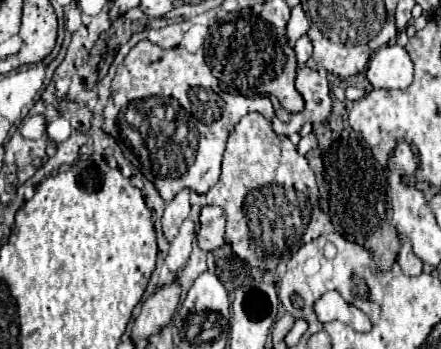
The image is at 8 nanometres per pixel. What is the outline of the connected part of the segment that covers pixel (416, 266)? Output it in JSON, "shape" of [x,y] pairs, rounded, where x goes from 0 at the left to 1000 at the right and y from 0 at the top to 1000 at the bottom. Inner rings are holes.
{"shape":[[[930,691],[912,696],[907,731],[902,731],[902,754],[907,754],[907,765],[912,765],[912,777],[921,788],[948,788],[948,782],[957,782],[957,759],[961,759],[952,736],[939,736],[939,719],[930,713]]]}

